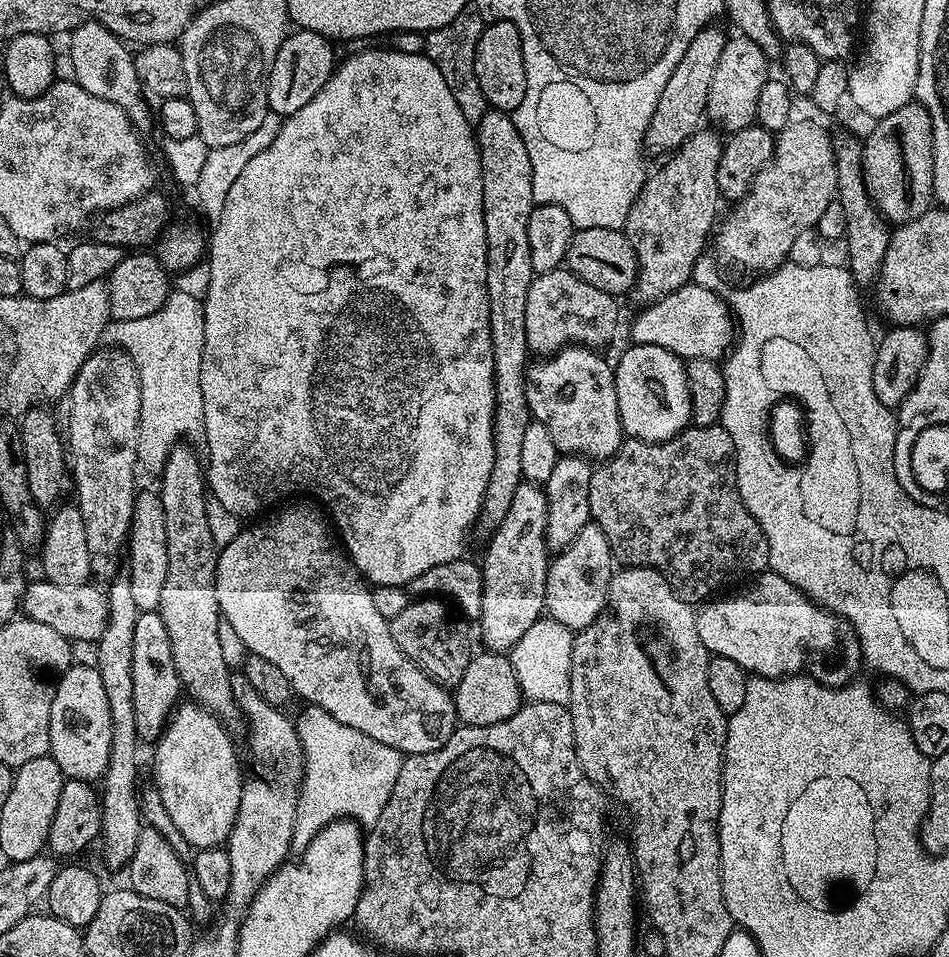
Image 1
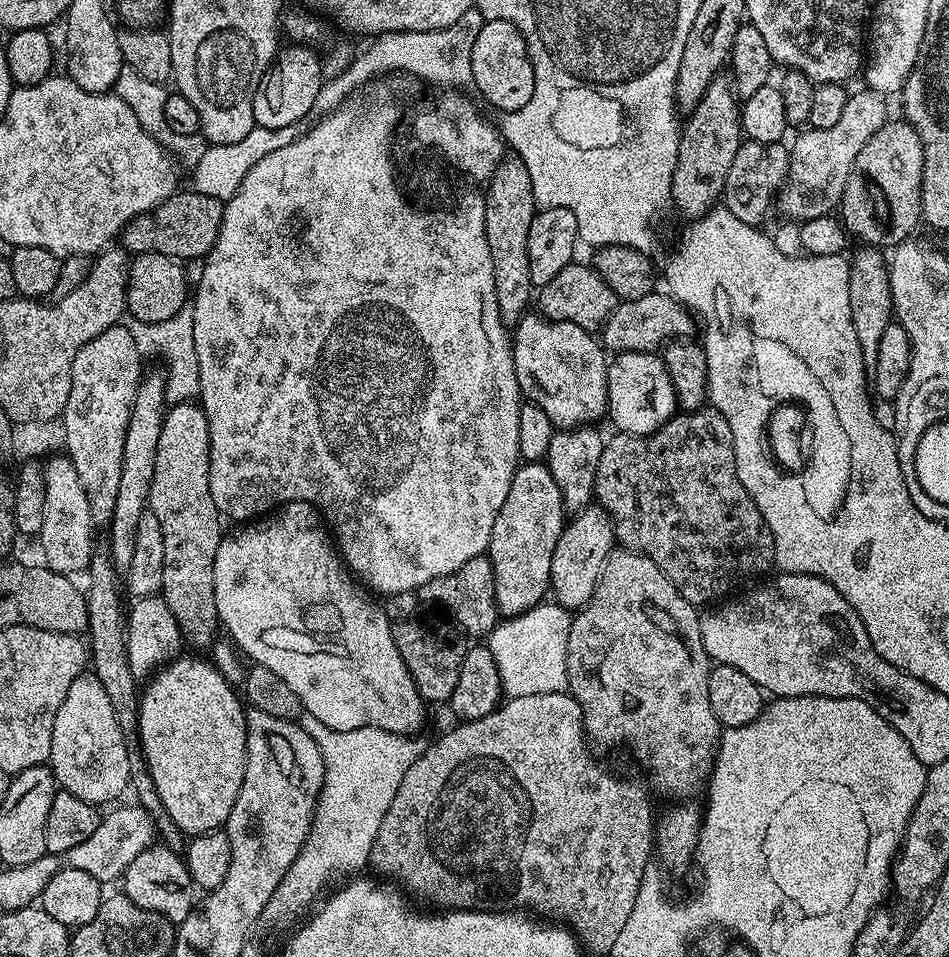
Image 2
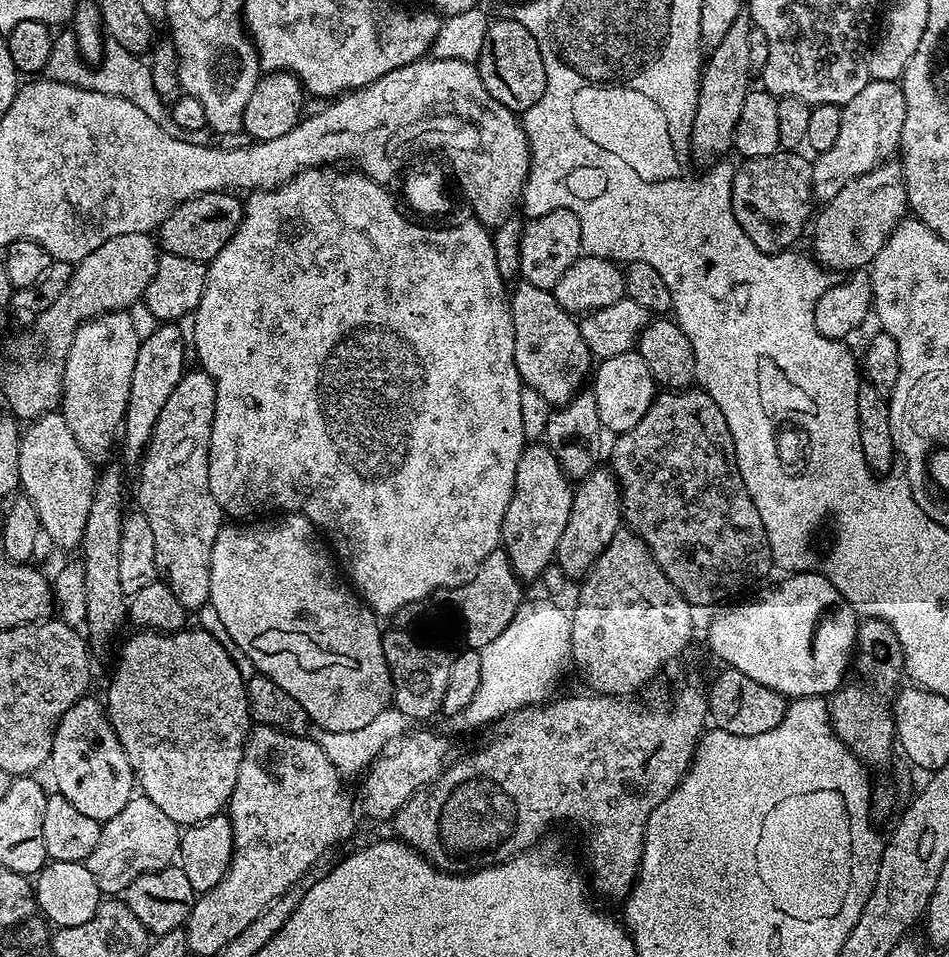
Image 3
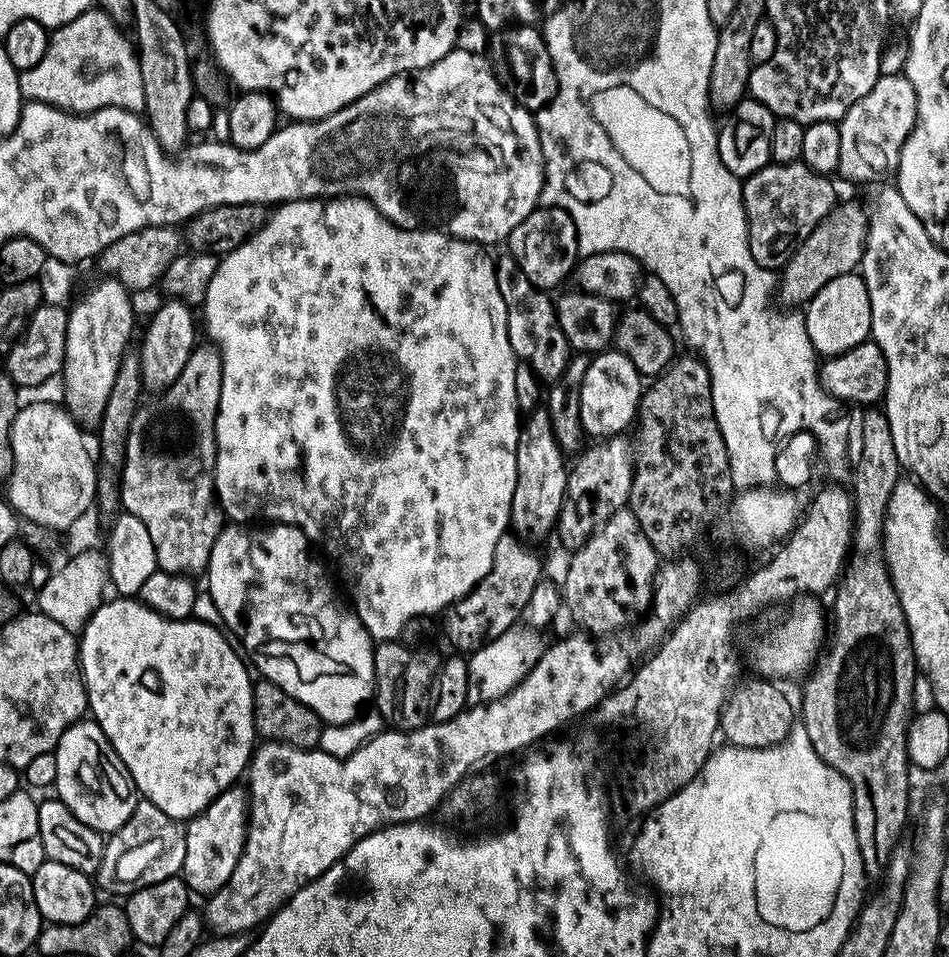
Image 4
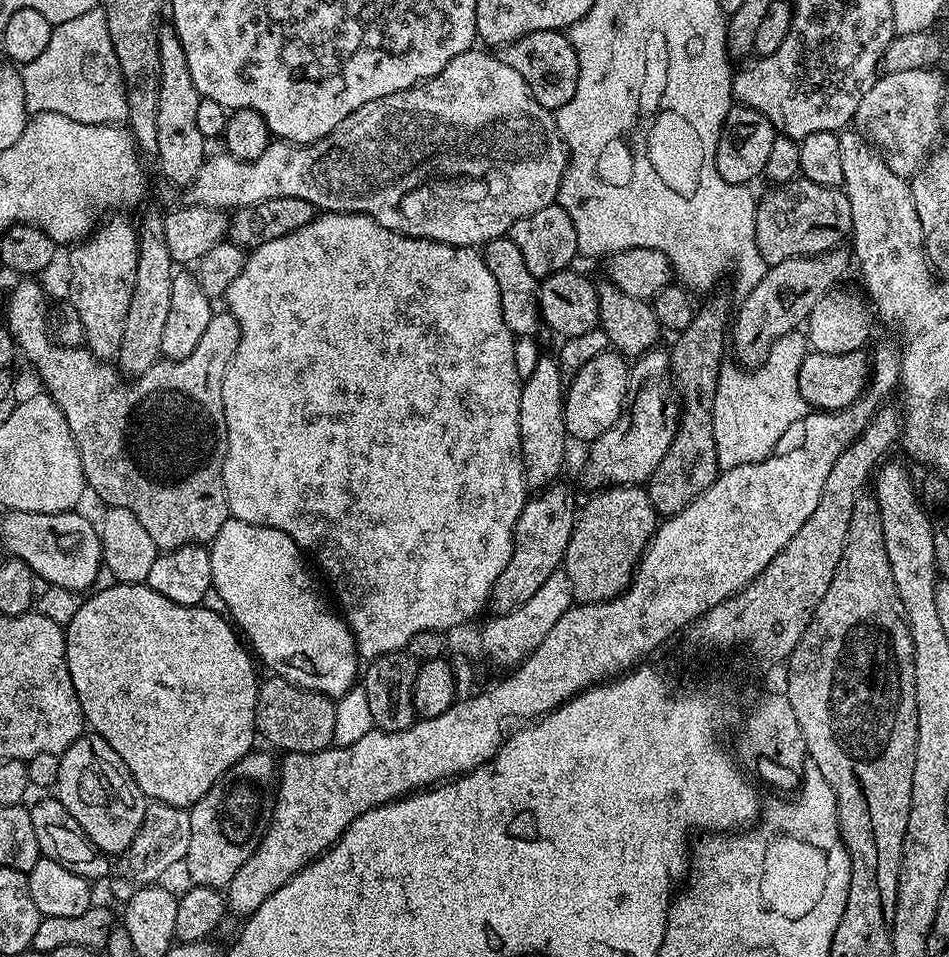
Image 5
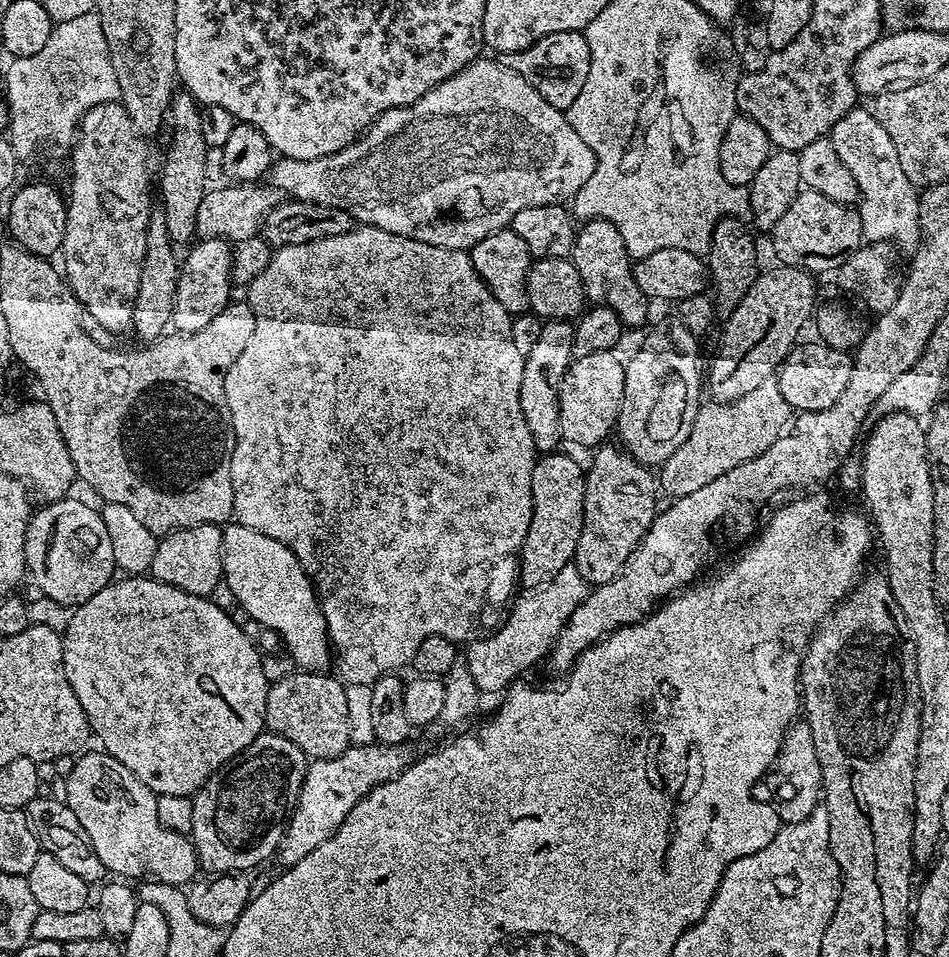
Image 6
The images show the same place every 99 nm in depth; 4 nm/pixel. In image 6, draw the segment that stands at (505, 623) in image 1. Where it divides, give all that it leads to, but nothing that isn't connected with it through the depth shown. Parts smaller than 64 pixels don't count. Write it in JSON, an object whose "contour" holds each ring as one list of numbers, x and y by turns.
{"contour":[[549,320,542,323,542,334,538,334,538,342,534,342,530,354,524,356,520,391,522,418,526,418,526,426,530,426,534,446,540,454,551,454,562,444,558,426,558,390,562,386,566,370,574,359,572,329,573,325,566,320]]}

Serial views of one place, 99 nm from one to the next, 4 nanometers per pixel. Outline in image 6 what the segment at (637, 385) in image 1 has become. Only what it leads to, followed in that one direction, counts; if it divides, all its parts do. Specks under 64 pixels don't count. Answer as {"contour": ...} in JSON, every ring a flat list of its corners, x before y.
{"contour":[[615,351,599,352,577,356,566,370,562,378,562,386,558,390,558,426,561,441,577,444,580,448,595,449,605,443,613,435,616,419,622,406,622,390,624,389,625,361,616,357]]}

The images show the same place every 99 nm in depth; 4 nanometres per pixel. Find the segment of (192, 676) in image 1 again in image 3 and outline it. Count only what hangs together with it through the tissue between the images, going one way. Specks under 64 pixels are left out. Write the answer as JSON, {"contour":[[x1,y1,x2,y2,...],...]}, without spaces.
{"contour":[[185,371,184,376,178,382,178,386,174,386,174,394,170,394,166,406,162,406,162,414,158,414,158,422,148,443,148,449,144,452,144,458,138,465,140,477,136,480,135,507,144,515,146,522,150,522,150,530,154,530,154,562,156,563,159,579,168,584,170,590,174,590,174,598,178,598,178,602,182,602,185,610,200,608,203,604,205,607,210,601,210,554,214,550,214,538,218,538,220,529,225,527,226,524,224,511,218,506,218,498,214,498,214,494,210,494,210,470,208,469,208,451,212,441,212,427,214,426,214,414,216,413,216,384,204,371,195,371]]}

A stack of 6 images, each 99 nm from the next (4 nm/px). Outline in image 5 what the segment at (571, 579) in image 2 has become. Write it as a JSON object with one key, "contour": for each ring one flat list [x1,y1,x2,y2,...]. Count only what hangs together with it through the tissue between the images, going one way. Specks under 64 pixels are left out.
{"contour":[[657,346,643,356,635,357,628,370,628,393,618,422,614,422,606,434,591,441,584,480,592,490,605,486,643,485,654,474,658,462,666,458,670,442,674,442,678,420,673,412,672,362,669,353,665,349,663,352,662,348]]}

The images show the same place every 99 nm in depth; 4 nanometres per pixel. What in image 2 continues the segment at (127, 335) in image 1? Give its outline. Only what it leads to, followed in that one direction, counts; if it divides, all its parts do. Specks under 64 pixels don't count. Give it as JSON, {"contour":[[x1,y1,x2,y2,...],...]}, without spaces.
{"contour":[[185,306,178,310,178,314,174,314,174,318,166,318,166,322,138,322,128,318,123,321,122,327,130,330,130,338,134,338,134,346,138,346,141,357,157,356,164,363,162,372,169,405,192,402,199,397,200,375,198,354,194,350,194,318,191,307]]}

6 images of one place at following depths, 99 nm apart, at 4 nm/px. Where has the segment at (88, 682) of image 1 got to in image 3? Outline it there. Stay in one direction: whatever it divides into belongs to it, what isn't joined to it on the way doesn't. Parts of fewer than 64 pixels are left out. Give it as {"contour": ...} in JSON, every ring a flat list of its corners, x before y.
{"contour":[[85,698,74,702,74,706,70,706,66,714,62,714,58,730,54,734,51,768,52,776,56,779,55,791,64,796,66,802,71,802,81,814,87,814,89,818,101,822,114,818,114,814,118,814,118,810,122,810,122,806,126,806,126,802,130,802,134,795,132,767,118,742,116,731,112,728,105,705,101,701,99,704,96,700]]}

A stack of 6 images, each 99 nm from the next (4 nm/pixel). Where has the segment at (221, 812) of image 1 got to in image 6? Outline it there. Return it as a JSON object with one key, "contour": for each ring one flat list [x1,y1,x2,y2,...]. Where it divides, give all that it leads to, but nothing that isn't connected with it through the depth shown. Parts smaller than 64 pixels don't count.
{"contour":[[141,574,139,576,128,576,127,578,120,578,115,582,108,584,102,590,98,590,98,594,94,594,94,598,90,598,87,602,79,605,72,612,72,617,69,620,69,625,66,626,62,633,64,637,64,669,66,670,66,678,70,682,70,686,74,689,74,695,78,698,78,703,82,705,82,710,88,719,88,726,93,737,100,739,99,747,103,751,108,752,114,758,118,758,118,762,122,762,122,766,126,766,126,770,130,770,130,774,134,774,134,778,138,778,138,782,142,782,152,792,156,793,157,797,161,796,187,796,191,797,197,792,206,781,222,767,227,760,234,759,239,752,246,750,246,746,250,746,254,742,254,738,258,738,260,733,265,731,266,725,264,719,266,718,266,698,268,697,268,686,270,683,270,676,264,673,264,664,260,661,260,652,252,645,252,640,215,604,215,599,206,596,195,596,194,594,186,594,186,590,178,590,169,584,163,584,161,580,153,580,147,575]]}

